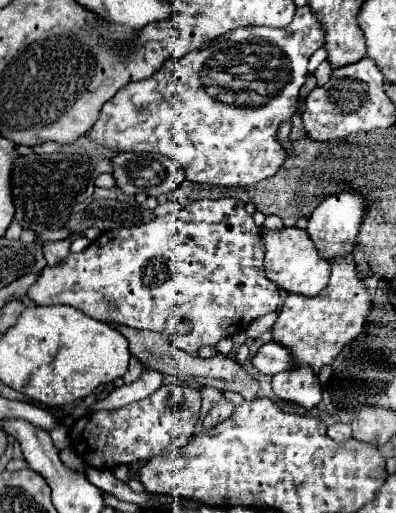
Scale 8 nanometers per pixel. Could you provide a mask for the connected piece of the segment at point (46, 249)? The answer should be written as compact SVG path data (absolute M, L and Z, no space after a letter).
M42 240L42 252L48 260L48 266L54 266L58 262L62 262L62 258L66 258L70 254L70 240L60 240L60 242L48 242Z

